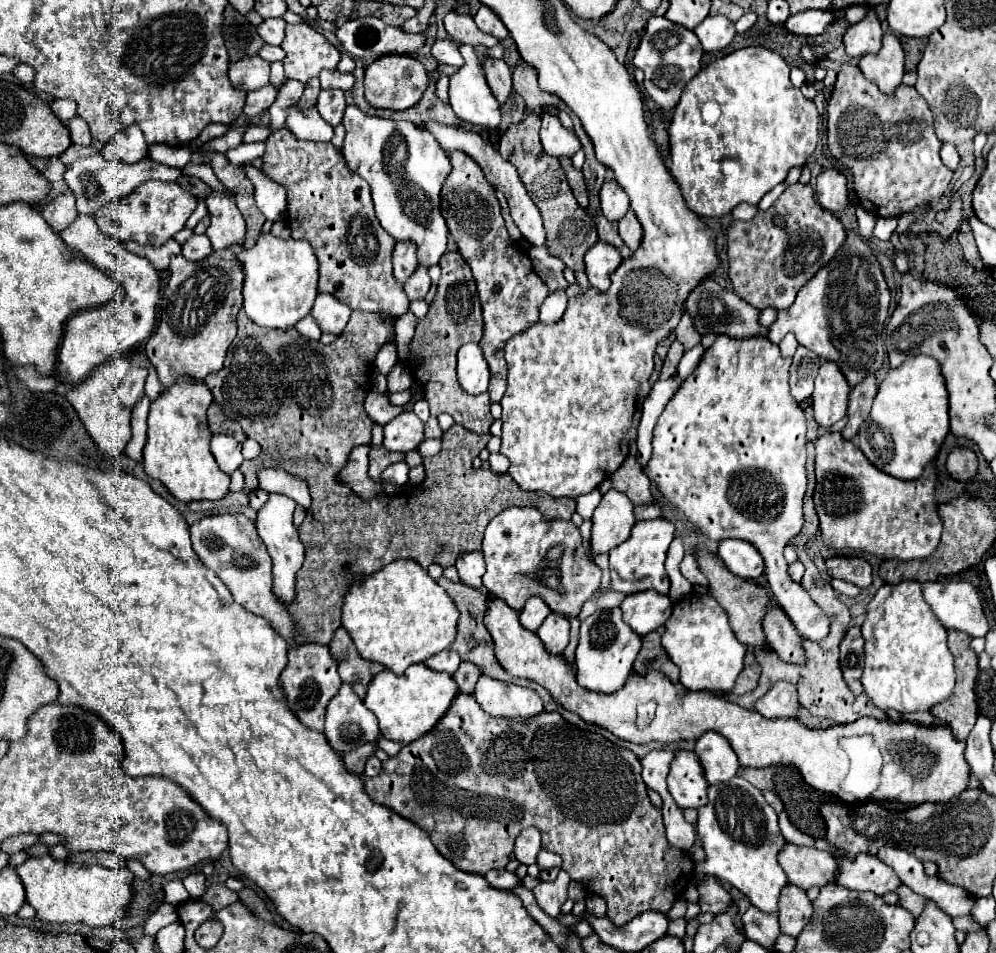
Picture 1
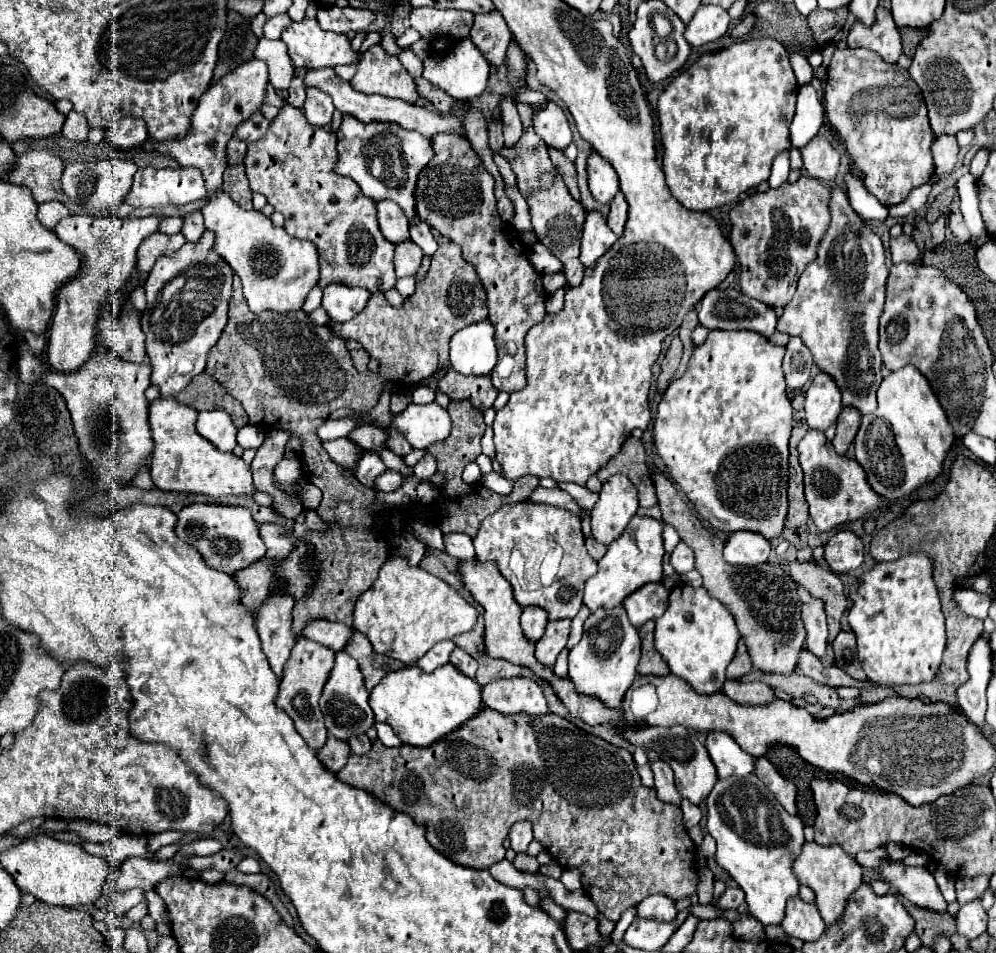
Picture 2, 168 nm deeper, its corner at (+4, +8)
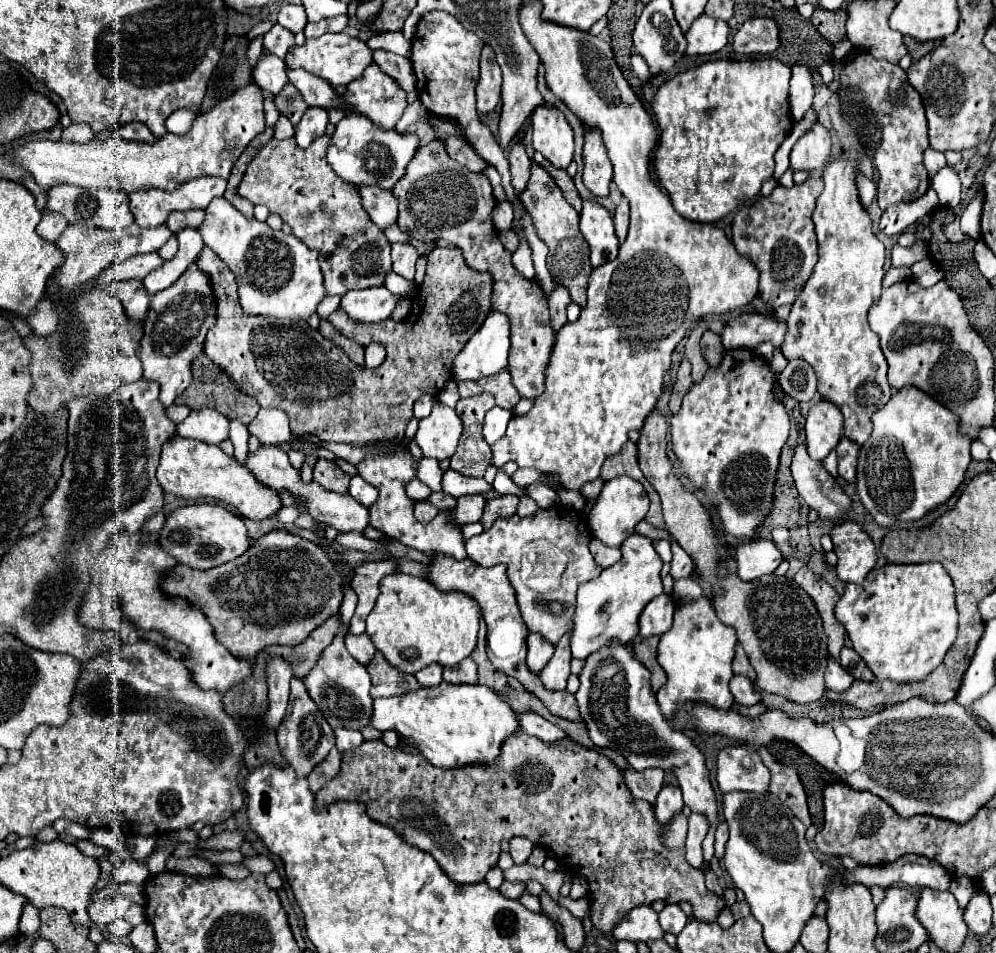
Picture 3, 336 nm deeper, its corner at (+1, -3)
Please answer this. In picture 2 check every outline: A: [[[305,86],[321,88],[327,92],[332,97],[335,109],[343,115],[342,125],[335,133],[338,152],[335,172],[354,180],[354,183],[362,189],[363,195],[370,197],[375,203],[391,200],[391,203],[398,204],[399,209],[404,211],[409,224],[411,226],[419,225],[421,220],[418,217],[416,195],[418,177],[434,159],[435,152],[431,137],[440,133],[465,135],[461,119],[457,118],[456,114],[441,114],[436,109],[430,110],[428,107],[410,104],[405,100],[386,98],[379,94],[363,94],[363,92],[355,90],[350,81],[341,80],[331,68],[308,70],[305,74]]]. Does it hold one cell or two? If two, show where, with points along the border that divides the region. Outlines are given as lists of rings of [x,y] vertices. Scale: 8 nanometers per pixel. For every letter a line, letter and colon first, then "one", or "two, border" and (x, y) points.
A: two, border (343, 115), (348, 114), (367, 122), (393, 121), (430, 139)

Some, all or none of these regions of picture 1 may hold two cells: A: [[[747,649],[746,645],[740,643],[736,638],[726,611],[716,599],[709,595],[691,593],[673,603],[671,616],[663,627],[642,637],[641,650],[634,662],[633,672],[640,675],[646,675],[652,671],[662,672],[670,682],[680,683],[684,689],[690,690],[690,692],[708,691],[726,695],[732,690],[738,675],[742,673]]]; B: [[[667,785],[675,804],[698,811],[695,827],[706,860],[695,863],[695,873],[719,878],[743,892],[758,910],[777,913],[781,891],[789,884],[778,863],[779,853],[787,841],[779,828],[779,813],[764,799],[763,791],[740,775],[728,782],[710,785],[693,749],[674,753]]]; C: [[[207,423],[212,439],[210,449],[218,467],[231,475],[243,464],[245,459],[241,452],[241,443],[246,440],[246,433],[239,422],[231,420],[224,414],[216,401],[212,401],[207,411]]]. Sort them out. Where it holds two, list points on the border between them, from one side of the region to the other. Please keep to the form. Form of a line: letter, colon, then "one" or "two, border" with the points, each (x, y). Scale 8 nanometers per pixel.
A: two, border (663, 626), (664, 629), (660, 643), (669, 659), (678, 669), (679, 682)
B: two, border (711, 785), (706, 793), (708, 799), (697, 809)
C: two, border (212, 433), (227, 433), (241, 442)

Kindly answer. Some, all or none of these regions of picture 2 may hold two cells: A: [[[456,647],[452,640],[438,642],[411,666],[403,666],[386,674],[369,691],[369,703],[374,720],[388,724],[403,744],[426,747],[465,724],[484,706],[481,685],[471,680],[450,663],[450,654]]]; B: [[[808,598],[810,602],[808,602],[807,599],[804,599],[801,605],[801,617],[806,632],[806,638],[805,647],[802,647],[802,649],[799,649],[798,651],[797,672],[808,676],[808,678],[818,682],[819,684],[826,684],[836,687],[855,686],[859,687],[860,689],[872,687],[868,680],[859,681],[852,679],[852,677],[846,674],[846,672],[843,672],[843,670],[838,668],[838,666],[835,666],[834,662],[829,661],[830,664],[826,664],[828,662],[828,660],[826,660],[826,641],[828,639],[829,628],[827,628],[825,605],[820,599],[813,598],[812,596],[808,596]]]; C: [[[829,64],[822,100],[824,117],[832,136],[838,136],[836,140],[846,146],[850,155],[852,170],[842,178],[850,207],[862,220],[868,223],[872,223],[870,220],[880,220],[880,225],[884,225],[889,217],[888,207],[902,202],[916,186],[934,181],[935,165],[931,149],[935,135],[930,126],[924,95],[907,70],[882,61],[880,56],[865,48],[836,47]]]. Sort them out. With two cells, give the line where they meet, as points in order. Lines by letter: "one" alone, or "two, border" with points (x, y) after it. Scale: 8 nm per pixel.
A: two, border (448, 663), (436, 667), (432, 671), (425, 671), (415, 664)
B: two, border (804, 647), (807, 647), (815, 655), (825, 660)
C: two, border (852, 170), (861, 177), (864, 187), (887, 207)

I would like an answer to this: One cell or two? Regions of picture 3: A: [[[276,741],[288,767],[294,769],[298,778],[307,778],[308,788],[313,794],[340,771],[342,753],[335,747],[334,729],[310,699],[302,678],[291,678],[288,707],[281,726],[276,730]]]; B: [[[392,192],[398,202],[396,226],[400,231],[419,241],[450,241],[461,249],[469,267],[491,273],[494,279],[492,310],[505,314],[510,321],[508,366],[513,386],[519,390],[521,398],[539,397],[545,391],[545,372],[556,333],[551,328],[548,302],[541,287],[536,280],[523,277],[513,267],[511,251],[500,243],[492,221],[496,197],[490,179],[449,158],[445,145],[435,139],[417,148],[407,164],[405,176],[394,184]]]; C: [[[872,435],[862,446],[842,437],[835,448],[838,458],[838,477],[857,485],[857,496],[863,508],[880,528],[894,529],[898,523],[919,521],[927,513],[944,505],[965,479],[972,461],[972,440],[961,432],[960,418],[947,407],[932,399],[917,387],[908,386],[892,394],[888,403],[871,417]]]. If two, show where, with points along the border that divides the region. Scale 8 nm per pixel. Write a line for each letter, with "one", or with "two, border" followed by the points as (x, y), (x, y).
A: two, border (334, 745), (319, 762), (305, 777)
B: one
C: two, border (860, 446), (855, 470), (856, 481)

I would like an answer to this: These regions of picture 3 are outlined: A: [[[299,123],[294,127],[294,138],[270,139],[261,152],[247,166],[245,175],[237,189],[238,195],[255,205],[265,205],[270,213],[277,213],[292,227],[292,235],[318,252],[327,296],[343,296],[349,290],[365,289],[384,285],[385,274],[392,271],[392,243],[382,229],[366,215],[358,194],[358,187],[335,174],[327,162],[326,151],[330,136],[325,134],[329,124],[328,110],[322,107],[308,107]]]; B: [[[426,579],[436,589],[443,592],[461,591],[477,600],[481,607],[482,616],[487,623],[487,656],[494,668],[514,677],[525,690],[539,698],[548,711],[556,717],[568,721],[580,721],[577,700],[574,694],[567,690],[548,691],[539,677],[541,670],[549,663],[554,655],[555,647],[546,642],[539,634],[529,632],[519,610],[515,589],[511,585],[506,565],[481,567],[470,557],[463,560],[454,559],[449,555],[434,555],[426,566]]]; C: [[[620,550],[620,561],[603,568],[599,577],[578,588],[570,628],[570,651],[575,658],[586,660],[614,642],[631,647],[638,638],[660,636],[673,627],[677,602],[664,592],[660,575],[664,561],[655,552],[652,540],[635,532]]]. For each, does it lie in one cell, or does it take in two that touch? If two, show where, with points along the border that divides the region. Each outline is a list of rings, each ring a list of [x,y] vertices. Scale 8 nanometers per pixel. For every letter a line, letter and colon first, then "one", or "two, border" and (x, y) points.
A: two, border (324, 135), (315, 138), (305, 148), (299, 147), (293, 141), (294, 138)
B: two, border (529, 632), (525, 639), (527, 648), (525, 662), (526, 666), (538, 675)
C: two, border (664, 592), (654, 597), (640, 612), (637, 623), (640, 637)

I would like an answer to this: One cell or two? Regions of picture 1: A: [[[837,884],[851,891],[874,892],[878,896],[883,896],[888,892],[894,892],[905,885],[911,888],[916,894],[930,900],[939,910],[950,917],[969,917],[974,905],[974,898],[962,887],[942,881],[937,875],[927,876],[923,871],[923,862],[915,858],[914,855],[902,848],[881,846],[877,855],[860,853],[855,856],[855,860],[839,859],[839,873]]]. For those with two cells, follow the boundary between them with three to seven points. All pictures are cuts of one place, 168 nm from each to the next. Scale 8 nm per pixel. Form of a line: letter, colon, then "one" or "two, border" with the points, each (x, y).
A: two, border (876, 855), (893, 870), (903, 884)

